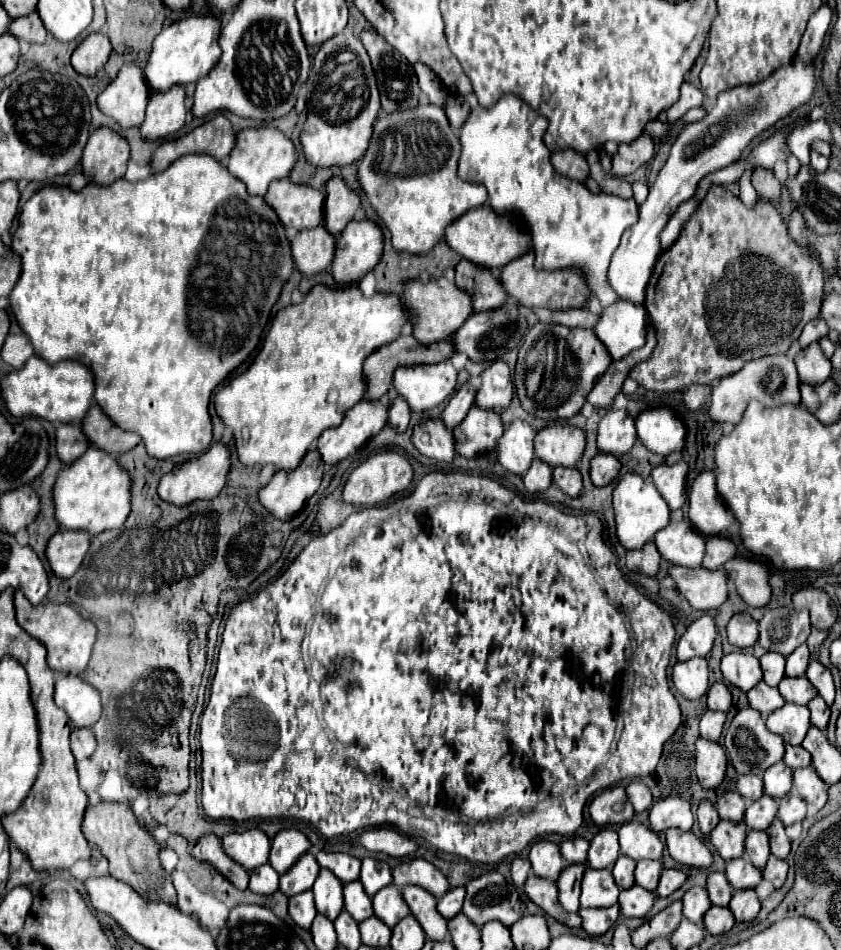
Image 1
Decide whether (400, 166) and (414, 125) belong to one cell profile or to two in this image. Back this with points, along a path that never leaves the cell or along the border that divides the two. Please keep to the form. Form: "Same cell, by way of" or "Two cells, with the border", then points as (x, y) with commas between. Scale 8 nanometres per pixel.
Same cell, by way of (406, 163)

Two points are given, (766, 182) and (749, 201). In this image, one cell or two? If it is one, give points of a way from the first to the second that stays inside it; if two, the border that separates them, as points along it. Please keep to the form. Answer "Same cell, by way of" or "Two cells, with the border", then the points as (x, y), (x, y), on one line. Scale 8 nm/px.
Two cells, with the border (752, 170), (753, 173), (751, 174), (751, 182), (754, 189), (756, 189), (760, 199)

